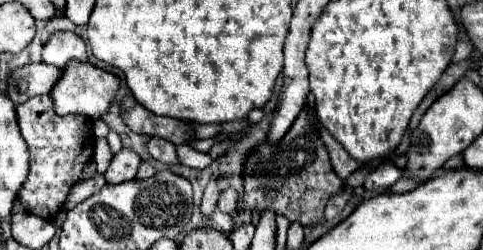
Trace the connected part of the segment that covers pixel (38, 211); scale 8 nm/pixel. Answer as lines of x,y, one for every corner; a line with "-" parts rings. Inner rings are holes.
39,95
17,105
17,123
31,153
29,177
19,191
19,199
29,213
53,221
63,209
71,187
79,181
83,167
93,157
93,123
81,115
57,115
49,95

